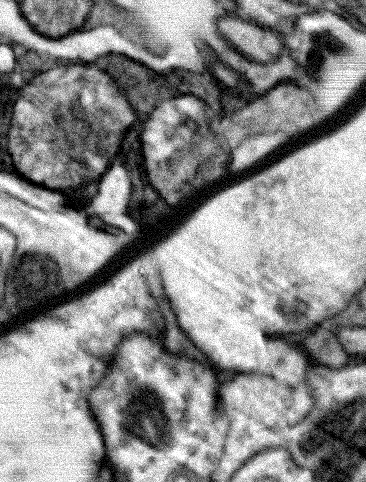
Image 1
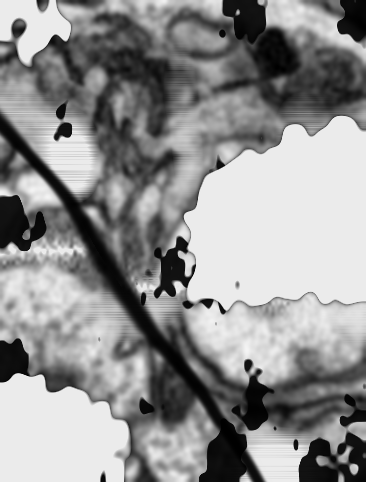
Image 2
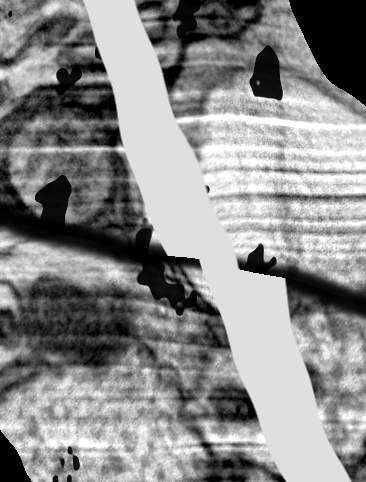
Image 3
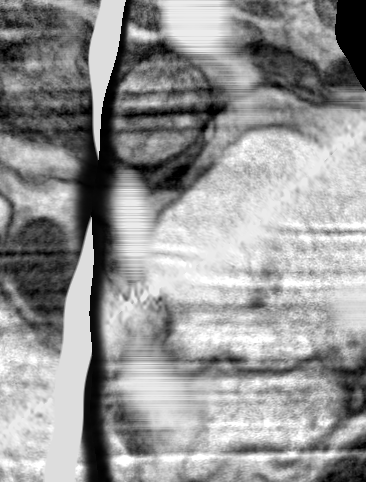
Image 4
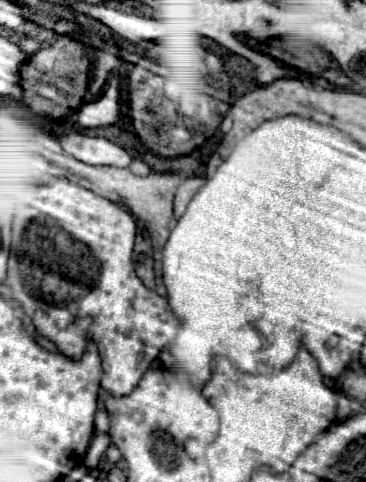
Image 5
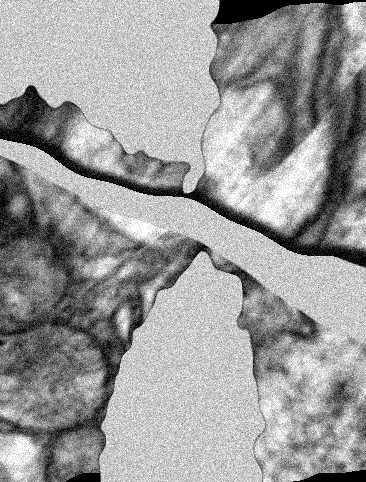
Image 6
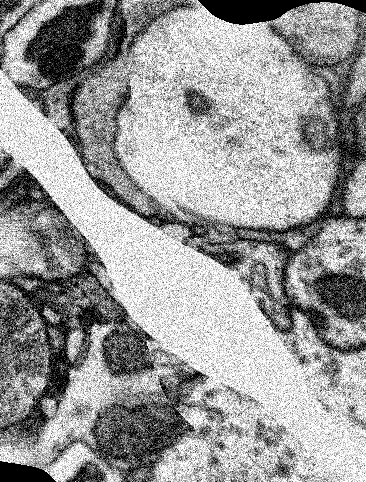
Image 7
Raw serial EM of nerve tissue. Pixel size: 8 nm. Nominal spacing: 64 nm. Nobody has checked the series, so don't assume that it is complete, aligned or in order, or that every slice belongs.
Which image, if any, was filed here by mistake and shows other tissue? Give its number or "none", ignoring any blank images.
none

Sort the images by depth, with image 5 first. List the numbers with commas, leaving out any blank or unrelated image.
5, 4, 3, 1, 7, 6, 2

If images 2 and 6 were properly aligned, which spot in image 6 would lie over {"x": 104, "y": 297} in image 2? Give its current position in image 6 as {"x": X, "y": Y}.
{"x": 262, "y": 356}

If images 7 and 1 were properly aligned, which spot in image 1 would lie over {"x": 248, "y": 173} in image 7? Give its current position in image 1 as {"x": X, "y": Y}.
{"x": 234, "y": 280}

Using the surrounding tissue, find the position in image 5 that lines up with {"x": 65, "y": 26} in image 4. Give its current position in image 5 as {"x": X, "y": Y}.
{"x": 78, "y": 22}

